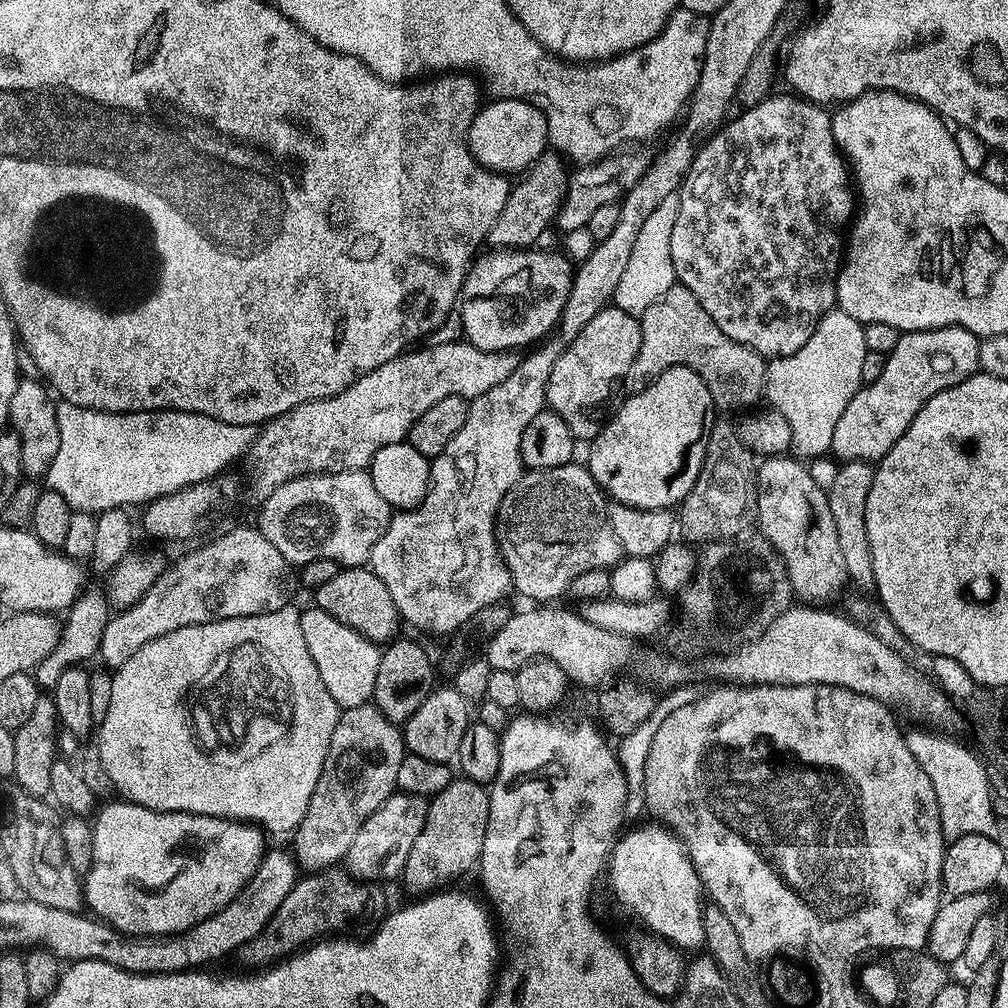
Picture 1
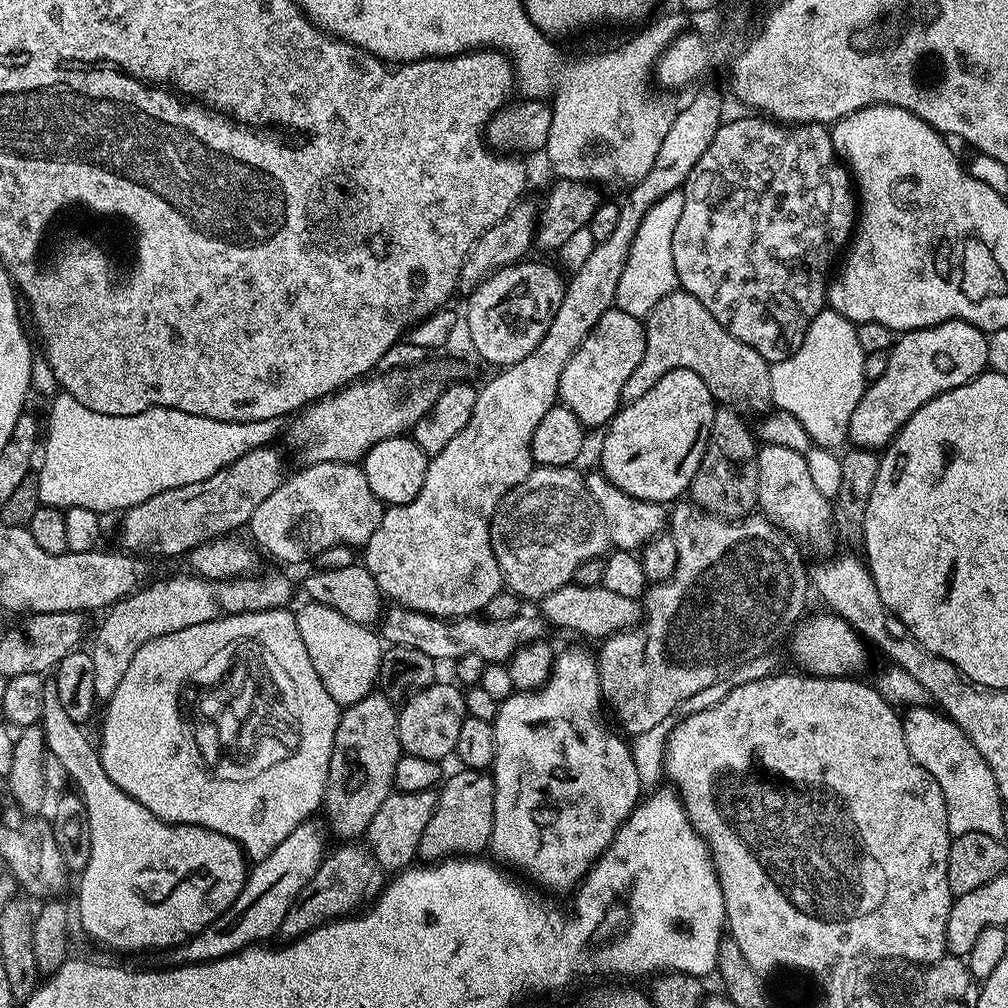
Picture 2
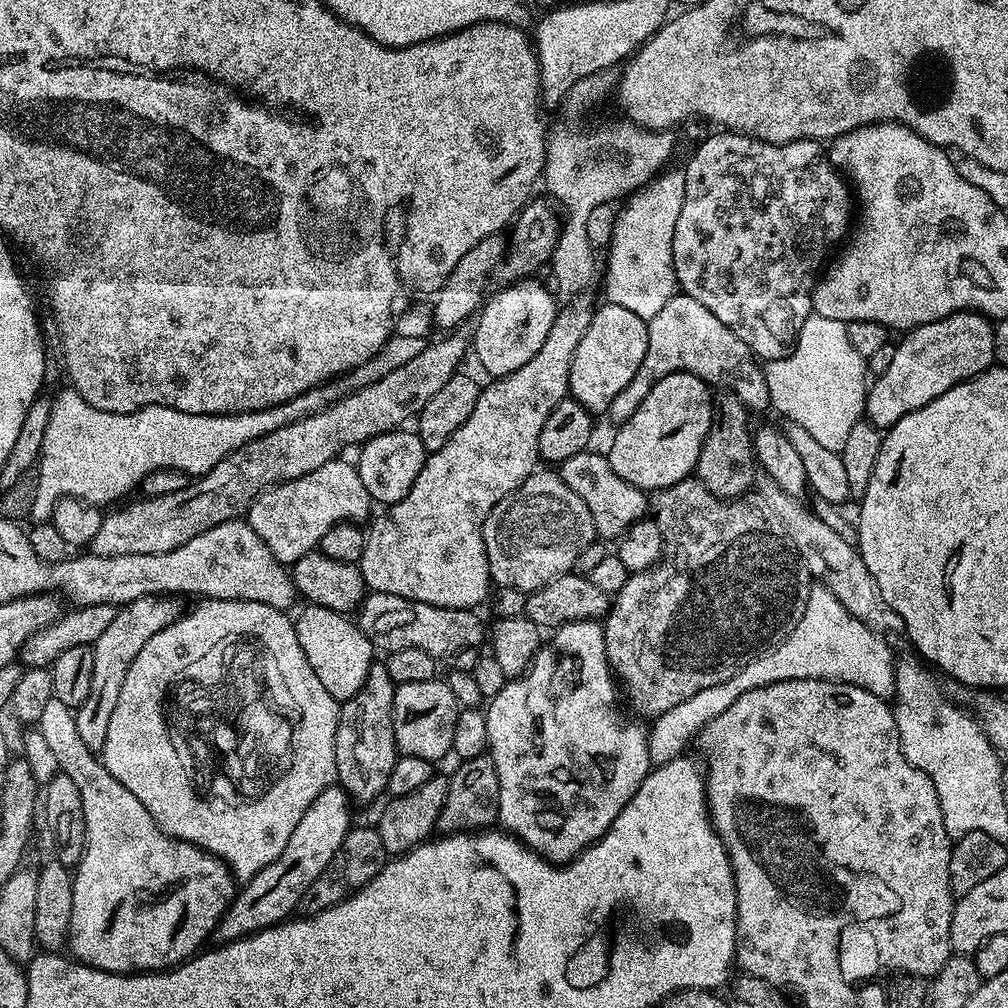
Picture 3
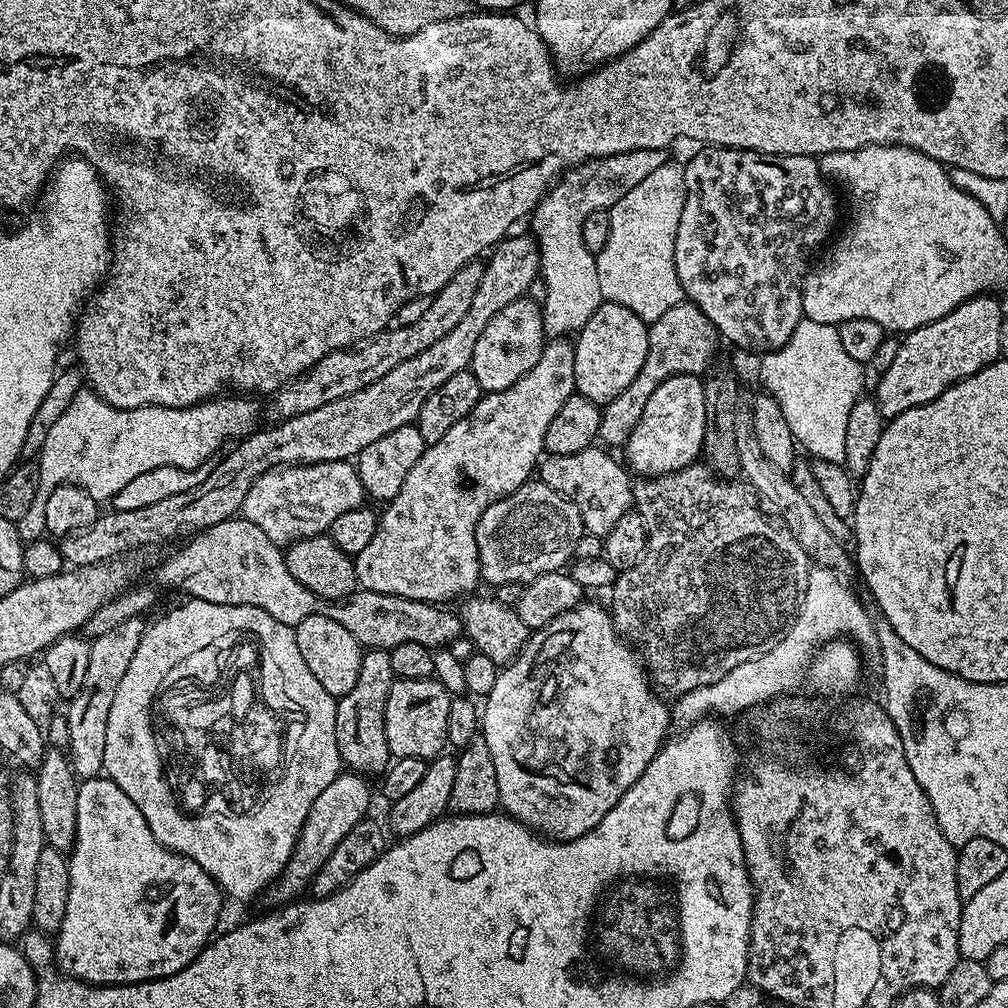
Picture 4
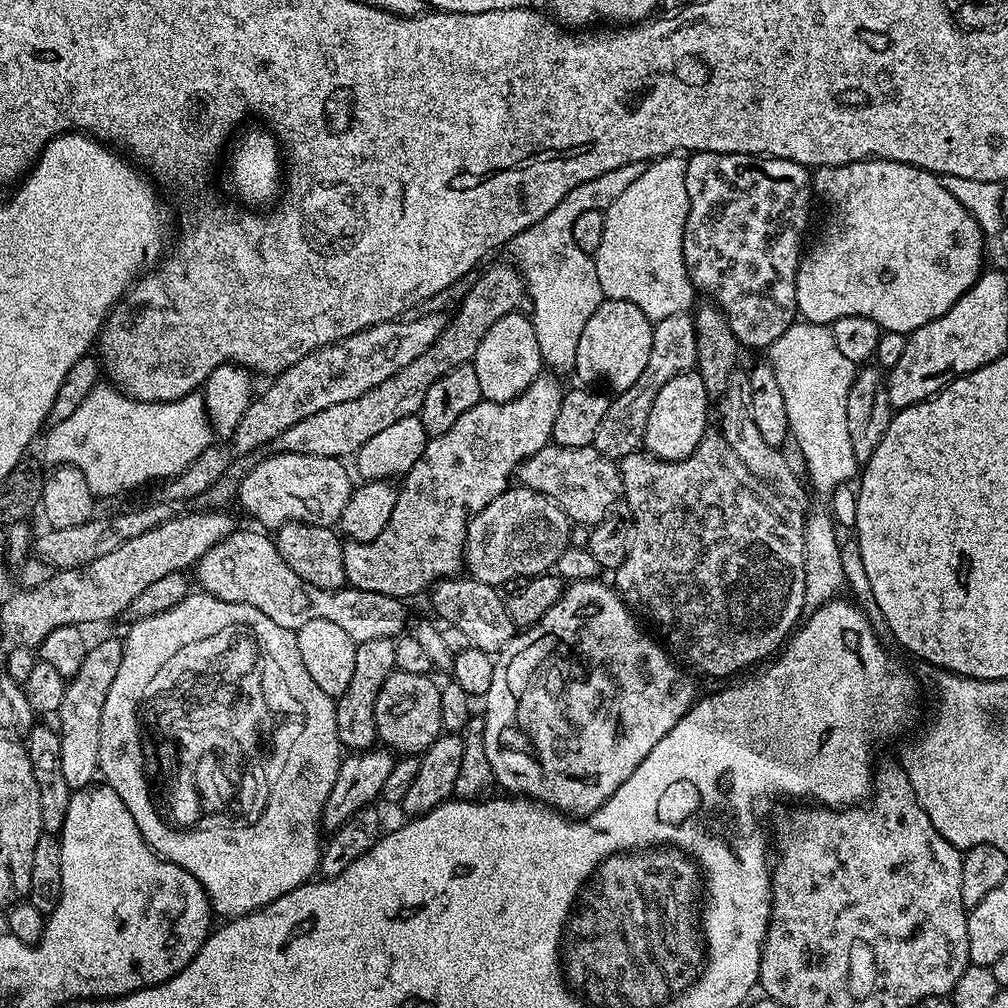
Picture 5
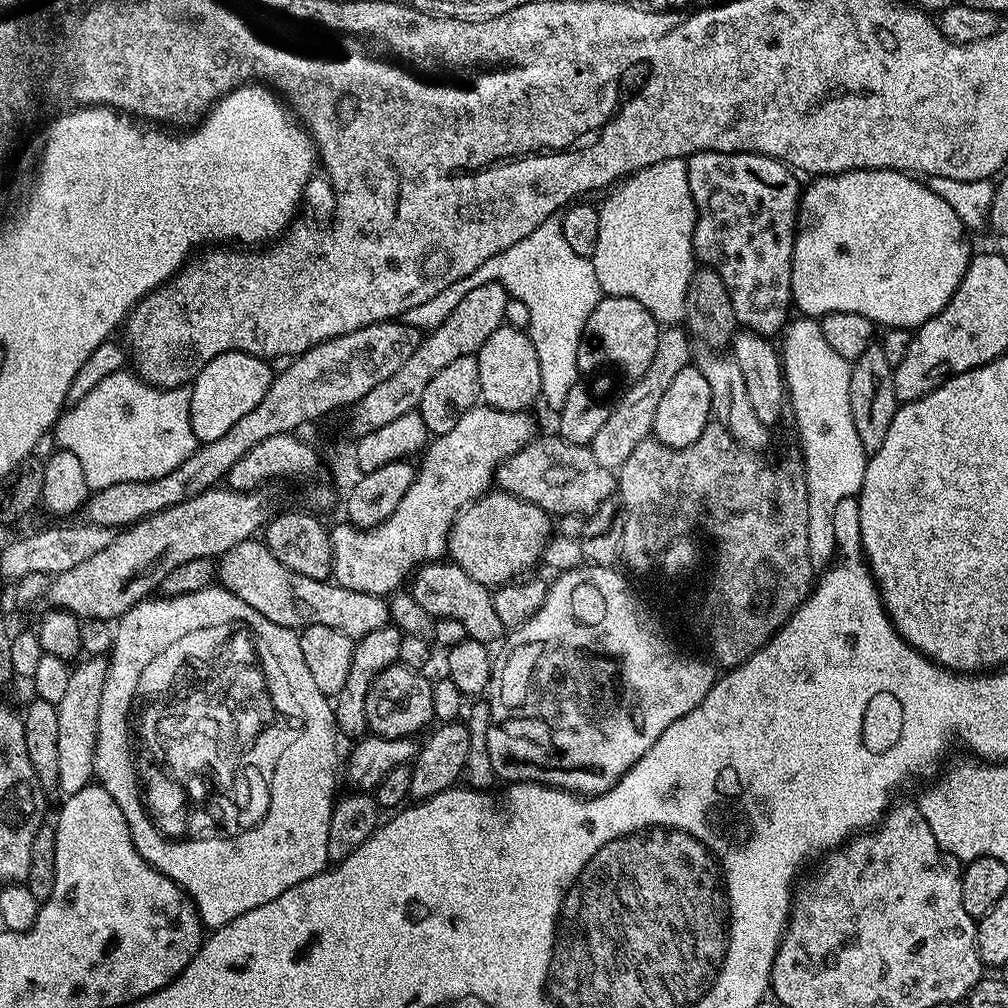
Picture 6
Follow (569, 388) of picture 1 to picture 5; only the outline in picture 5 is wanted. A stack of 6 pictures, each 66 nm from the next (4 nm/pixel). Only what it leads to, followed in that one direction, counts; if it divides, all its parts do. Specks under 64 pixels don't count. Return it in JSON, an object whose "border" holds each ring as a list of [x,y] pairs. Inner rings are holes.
{"border":[[[605,299],[598,306],[598,310],[594,310],[594,314],[590,314],[590,322],[586,322],[585,328],[582,330],[582,338],[578,338],[578,350],[576,351],[576,367],[574,376],[577,376],[579,383],[584,386],[596,386],[599,380],[605,380],[613,389],[613,393],[619,394],[625,392],[630,386],[634,386],[634,382],[638,382],[638,374],[642,374],[642,370],[646,370],[646,362],[650,362],[650,342],[652,341],[653,321],[646,318],[646,314],[642,314],[642,310],[638,310],[638,306],[634,306],[634,302],[622,302],[621,300]]]}

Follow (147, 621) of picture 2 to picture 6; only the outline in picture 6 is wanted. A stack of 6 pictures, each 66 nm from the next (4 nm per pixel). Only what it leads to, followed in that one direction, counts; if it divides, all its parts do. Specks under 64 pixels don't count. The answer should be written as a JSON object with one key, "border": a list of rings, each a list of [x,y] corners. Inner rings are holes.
{"border":[[[102,655],[81,659],[72,668],[70,682],[58,710],[58,789],[65,797],[73,796],[96,775],[96,739],[98,738],[98,710],[102,706],[102,686],[106,686],[108,661]]]}

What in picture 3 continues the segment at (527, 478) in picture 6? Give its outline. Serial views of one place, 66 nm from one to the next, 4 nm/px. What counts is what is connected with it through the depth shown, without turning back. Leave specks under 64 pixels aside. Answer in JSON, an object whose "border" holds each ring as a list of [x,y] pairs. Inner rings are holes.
{"border":[[[589,450],[582,454],[574,454],[574,458],[566,458],[558,466],[558,475],[582,502],[590,510],[590,516],[594,518],[596,535],[601,541],[616,542],[632,527],[639,524],[650,512],[650,496],[644,489],[618,478],[610,466],[607,455],[603,451]]]}

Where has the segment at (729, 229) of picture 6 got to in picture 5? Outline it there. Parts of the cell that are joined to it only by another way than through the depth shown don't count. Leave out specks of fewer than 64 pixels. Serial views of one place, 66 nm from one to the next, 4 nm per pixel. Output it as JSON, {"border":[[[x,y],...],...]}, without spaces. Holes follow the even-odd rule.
{"border":[[[693,152],[686,160],[686,194],[690,198],[690,210],[686,218],[682,254],[684,255],[684,265],[688,271],[688,276],[692,280],[693,289],[697,293],[705,292],[708,295],[705,297],[717,308],[722,309],[730,322],[730,330],[734,330],[740,345],[745,349],[768,349],[778,338],[782,338],[782,334],[794,323],[798,316],[796,310],[796,275],[798,274],[802,249],[805,247],[804,231],[808,228],[808,215],[812,212],[808,203],[814,200],[812,177],[809,169],[798,162],[779,160],[773,156],[747,156],[733,152]]]}

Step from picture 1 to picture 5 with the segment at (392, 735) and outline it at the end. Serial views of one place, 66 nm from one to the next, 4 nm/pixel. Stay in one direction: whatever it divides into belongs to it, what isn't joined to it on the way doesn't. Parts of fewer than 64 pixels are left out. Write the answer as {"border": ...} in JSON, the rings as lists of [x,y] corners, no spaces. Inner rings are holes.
{"border":[[[370,638],[370,642],[356,645],[354,672],[350,677],[350,684],[336,700],[338,738],[345,749],[367,750],[377,743],[374,702],[378,698],[378,690],[382,690],[382,682],[386,682],[386,678],[390,678],[390,674],[397,671],[394,662],[395,645],[395,639],[386,638]]]}

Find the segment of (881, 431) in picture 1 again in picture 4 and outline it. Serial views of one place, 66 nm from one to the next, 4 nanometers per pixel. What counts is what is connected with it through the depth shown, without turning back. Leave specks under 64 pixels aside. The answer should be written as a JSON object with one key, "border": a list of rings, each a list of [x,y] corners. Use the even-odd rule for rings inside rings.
{"border":[[[992,294],[974,296],[965,304],[957,306],[950,314],[914,329],[900,340],[898,355],[890,365],[890,370],[879,373],[877,380],[880,381],[877,382],[876,393],[874,393],[876,405],[884,415],[885,421],[893,420],[898,414],[906,414],[906,410],[917,408],[938,398],[938,394],[945,392],[951,384],[957,384],[968,376],[978,374],[978,370],[1001,359],[1002,322],[1006,316],[1005,313],[1000,313],[1000,304],[996,299],[997,297]]]}

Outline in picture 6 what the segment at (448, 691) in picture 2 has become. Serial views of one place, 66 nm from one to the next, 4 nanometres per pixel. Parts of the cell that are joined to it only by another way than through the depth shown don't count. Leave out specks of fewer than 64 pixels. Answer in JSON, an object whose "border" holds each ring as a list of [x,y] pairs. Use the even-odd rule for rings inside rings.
{"border":[[[397,662],[386,670],[382,670],[378,678],[374,678],[370,686],[370,694],[366,694],[366,718],[369,729],[375,735],[386,738],[402,738],[403,736],[412,738],[417,735],[415,732],[423,733],[433,723],[433,681],[427,680],[424,675],[423,671],[406,668]]]}

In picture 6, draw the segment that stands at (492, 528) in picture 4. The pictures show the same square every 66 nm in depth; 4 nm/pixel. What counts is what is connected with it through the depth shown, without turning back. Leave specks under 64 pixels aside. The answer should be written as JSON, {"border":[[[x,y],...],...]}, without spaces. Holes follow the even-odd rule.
{"border":[[[489,491],[472,501],[452,523],[452,532],[448,536],[447,555],[451,563],[457,564],[474,582],[482,582],[489,586],[499,586],[517,579],[516,572],[524,572],[532,563],[539,561],[544,554],[550,537],[554,532],[554,520],[549,513],[541,510],[538,505],[531,504],[512,496],[509,492]]]}

